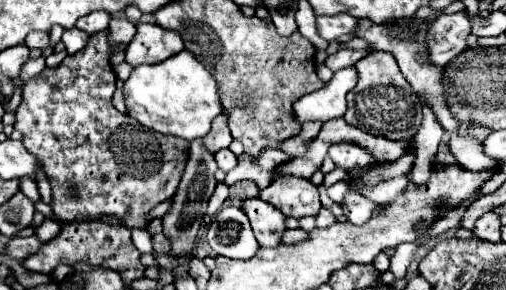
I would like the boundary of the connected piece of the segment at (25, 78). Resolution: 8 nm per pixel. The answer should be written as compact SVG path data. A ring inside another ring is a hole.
M28 60L28 64L22 68L22 74L20 74L22 84L28 84L30 80L34 80L44 70L44 66L46 64L34 64L34 60Z

